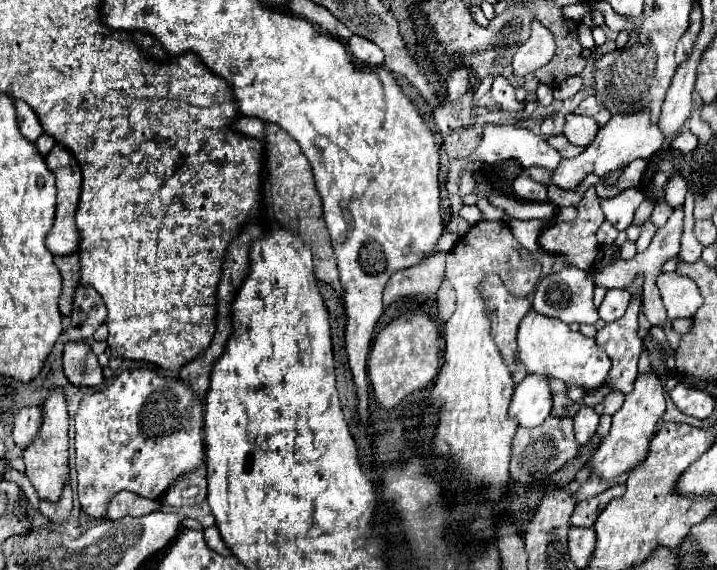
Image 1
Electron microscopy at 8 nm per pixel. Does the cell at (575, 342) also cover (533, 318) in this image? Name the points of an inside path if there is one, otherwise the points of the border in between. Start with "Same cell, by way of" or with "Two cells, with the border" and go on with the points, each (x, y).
Same cell, by way of (553, 332)

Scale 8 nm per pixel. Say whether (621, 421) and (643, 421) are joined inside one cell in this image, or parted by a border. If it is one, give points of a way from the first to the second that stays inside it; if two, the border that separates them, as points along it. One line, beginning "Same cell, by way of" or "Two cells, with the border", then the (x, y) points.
Same cell, by way of (620, 423)

